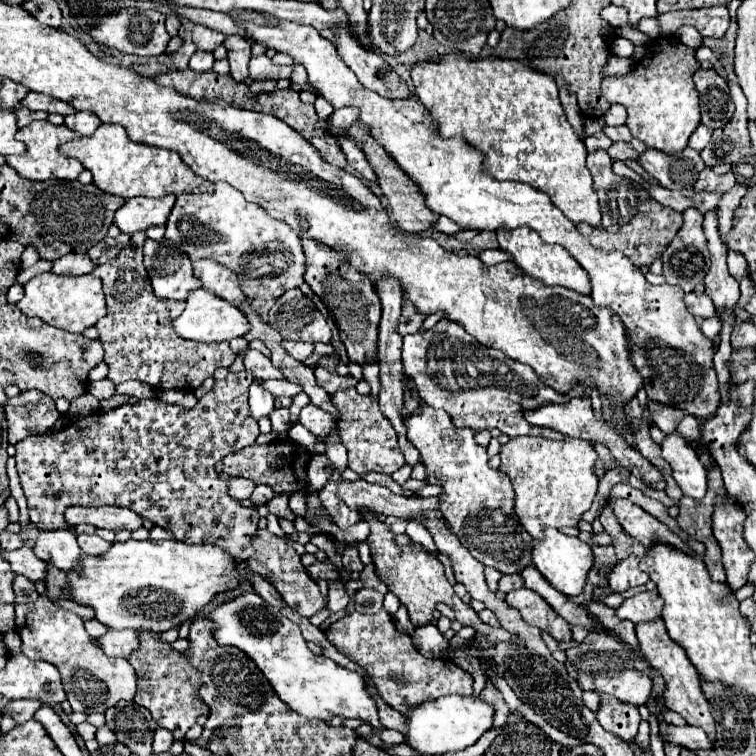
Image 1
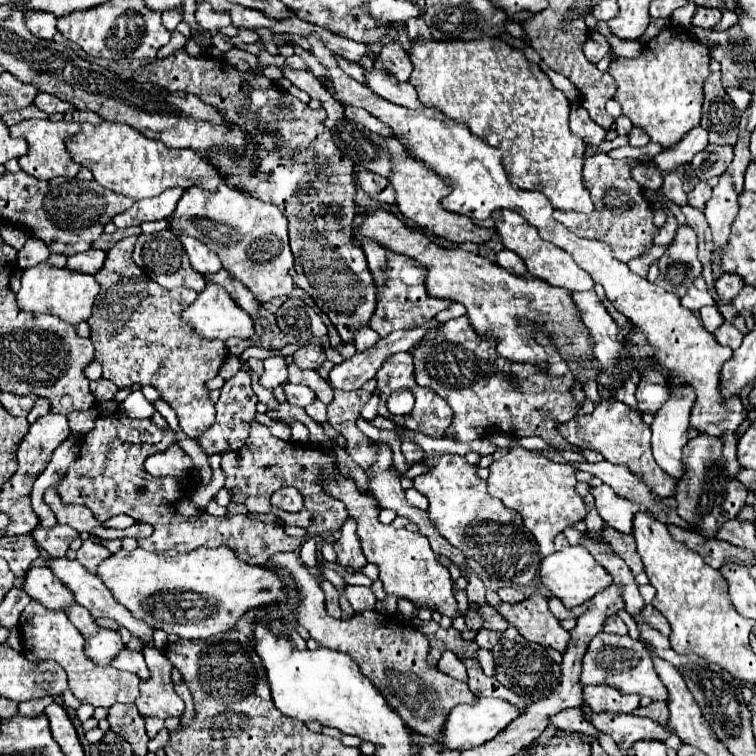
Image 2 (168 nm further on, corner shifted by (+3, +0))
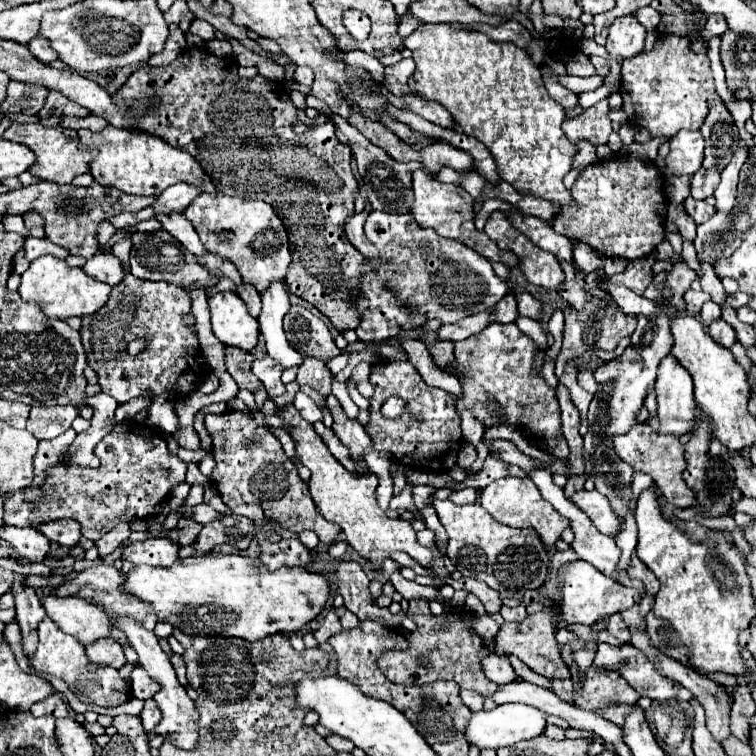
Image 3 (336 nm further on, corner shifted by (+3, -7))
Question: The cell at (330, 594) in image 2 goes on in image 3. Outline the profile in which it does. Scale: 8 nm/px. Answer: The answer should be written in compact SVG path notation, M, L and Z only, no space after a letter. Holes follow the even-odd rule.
M331 608L321 624L321 628L313 634L317 638L319 644L325 644L333 634L339 634L341 632L341 624L339 624L339 618L335 616L335 608Z

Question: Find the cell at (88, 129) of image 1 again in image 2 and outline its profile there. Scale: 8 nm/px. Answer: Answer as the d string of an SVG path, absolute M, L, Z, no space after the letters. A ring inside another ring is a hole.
M73 111L71 113L71 119L75 121L75 123L93 123L93 125L99 125L103 119L101 117L97 117L97 113L93 113L93 111Z

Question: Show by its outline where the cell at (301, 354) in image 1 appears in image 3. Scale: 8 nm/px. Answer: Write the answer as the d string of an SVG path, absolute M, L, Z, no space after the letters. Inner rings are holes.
M305 358L305 362L299 366L297 382L311 386L323 398L327 398L331 394L331 372L329 372L329 368L321 360Z

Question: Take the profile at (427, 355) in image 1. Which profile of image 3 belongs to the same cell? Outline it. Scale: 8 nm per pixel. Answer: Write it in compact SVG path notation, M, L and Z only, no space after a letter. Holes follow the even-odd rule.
M489 324L481 334L457 342L451 374L455 370L463 372L461 386L465 392L465 396L457 402L457 412L471 410L487 428L497 424L513 424L519 430L527 428L527 440L533 446L565 460L569 456L569 448L561 432L559 402L553 390L545 384L543 376L533 374L531 370L535 352L537 348L531 338L527 338L515 324ZM485 394L491 394L499 402L499 408L503 412L501 418L495 418L487 410Z

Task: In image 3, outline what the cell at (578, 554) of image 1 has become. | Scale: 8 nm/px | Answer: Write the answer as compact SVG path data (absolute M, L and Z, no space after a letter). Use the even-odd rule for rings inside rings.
M571 562L561 568L559 572L561 580L561 590L563 590L563 604L561 604L561 614L569 624L585 624L593 626L613 614L619 614L623 610L633 608L635 604L641 602L641 590L637 588L625 588L611 580L609 576L597 572L589 562Z

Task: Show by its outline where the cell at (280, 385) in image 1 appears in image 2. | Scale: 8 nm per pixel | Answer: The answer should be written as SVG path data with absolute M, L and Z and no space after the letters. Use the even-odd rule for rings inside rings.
M285 383L283 385L283 391L285 391L285 397L291 405L297 405L297 407L303 407L303 405L309 405L313 399L315 399L315 393L305 387L305 385L293 385L293 383Z

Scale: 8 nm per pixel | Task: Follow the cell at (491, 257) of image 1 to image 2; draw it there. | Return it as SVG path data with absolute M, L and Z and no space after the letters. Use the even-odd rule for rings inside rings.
M503 249L497 253L497 263L505 269L513 269L513 273L525 273L527 271L521 257L517 257L517 253L513 253L509 249Z

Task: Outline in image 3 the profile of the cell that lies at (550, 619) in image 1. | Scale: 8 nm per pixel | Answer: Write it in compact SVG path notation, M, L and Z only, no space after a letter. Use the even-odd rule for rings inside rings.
M537 612L527 616L523 622L503 624L497 638L495 638L495 652L499 656L517 656L521 662L525 662L535 674L541 674L551 680L565 680L569 678L569 670L565 668L565 662L561 660L559 644L555 640L555 628L551 624L551 616L547 612Z

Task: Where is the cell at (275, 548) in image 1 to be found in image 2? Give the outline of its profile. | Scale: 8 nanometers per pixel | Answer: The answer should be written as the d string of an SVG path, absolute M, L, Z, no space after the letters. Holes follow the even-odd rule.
M275 553L267 563L277 569L285 569L295 581L301 599L295 609L299 625L303 625L321 647L349 655L359 665L361 673L389 701L389 705L393 705L399 717L403 717L409 729L423 735L433 735L437 729L441 729L441 721L445 721L445 713L449 713L453 705L475 699L467 683L457 681L427 663L429 639L419 629L397 623L395 617L381 615L377 611L355 613L346 620L333 619L325 611L325 593L321 591L319 581L299 561L297 553Z

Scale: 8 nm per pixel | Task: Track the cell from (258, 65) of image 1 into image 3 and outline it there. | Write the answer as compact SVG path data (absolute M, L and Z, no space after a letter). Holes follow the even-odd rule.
M298 66L295 70L295 80L303 86L311 86L313 84L313 72L311 68L305 66Z

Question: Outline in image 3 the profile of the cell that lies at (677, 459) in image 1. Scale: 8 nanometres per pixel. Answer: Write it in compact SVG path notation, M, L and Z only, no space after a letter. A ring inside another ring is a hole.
M667 354L657 370L657 416L659 416L659 432L681 436L691 432L693 428L693 380L691 374L681 368L679 360L673 354Z

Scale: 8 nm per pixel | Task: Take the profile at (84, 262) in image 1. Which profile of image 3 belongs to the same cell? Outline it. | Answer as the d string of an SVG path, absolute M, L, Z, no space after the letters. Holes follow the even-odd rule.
M95 254L87 260L83 270L93 276L95 280L101 280L109 286L117 286L125 278L125 270L121 266L121 260L113 254Z

